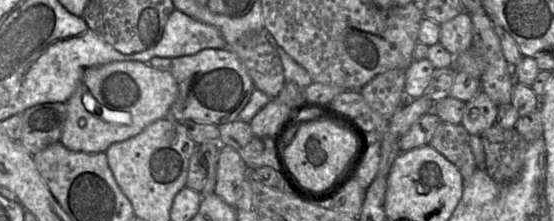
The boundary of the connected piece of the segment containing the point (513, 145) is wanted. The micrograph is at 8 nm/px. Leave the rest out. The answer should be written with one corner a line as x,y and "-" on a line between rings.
495,123
480,135
485,153
485,170
496,183
509,185
520,178
528,143
515,128
504,129

